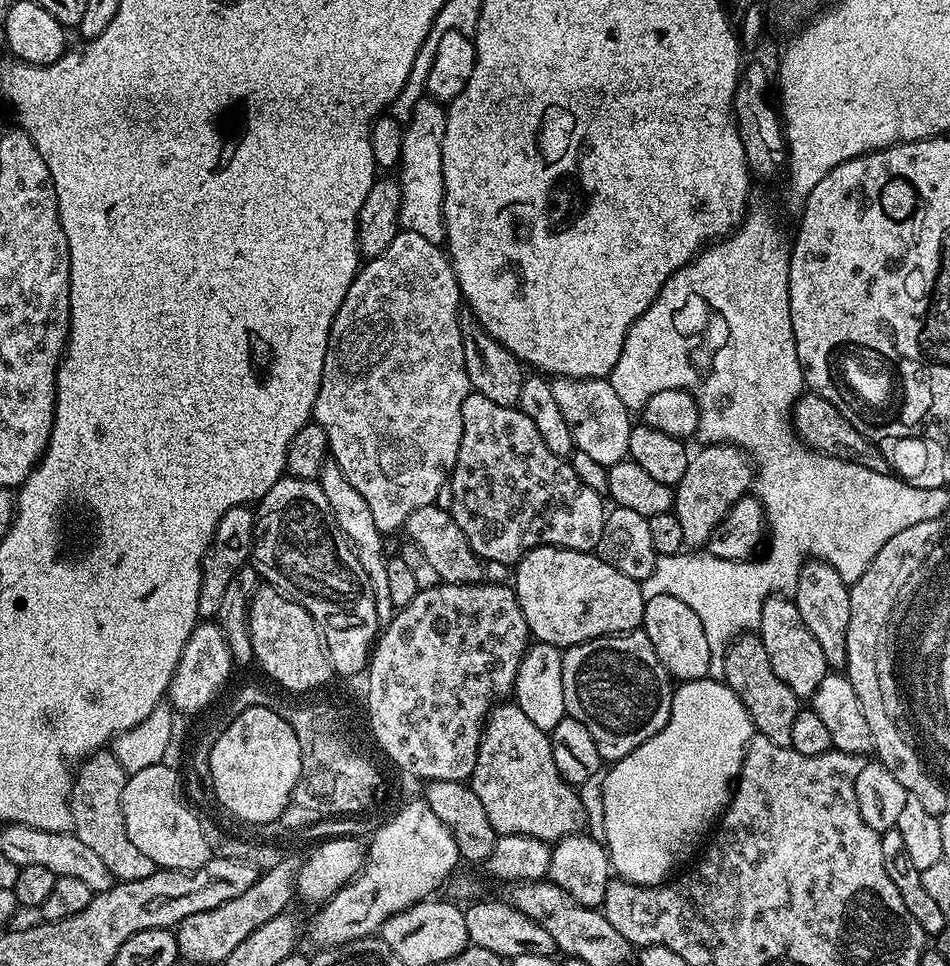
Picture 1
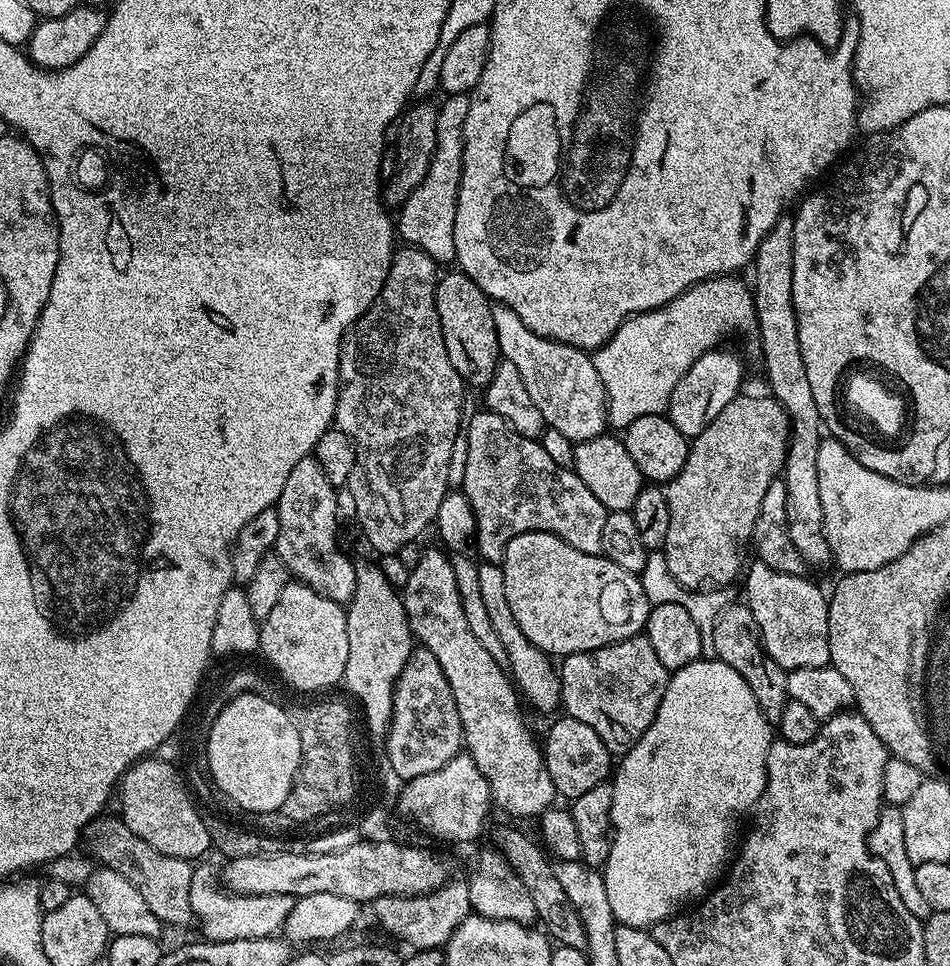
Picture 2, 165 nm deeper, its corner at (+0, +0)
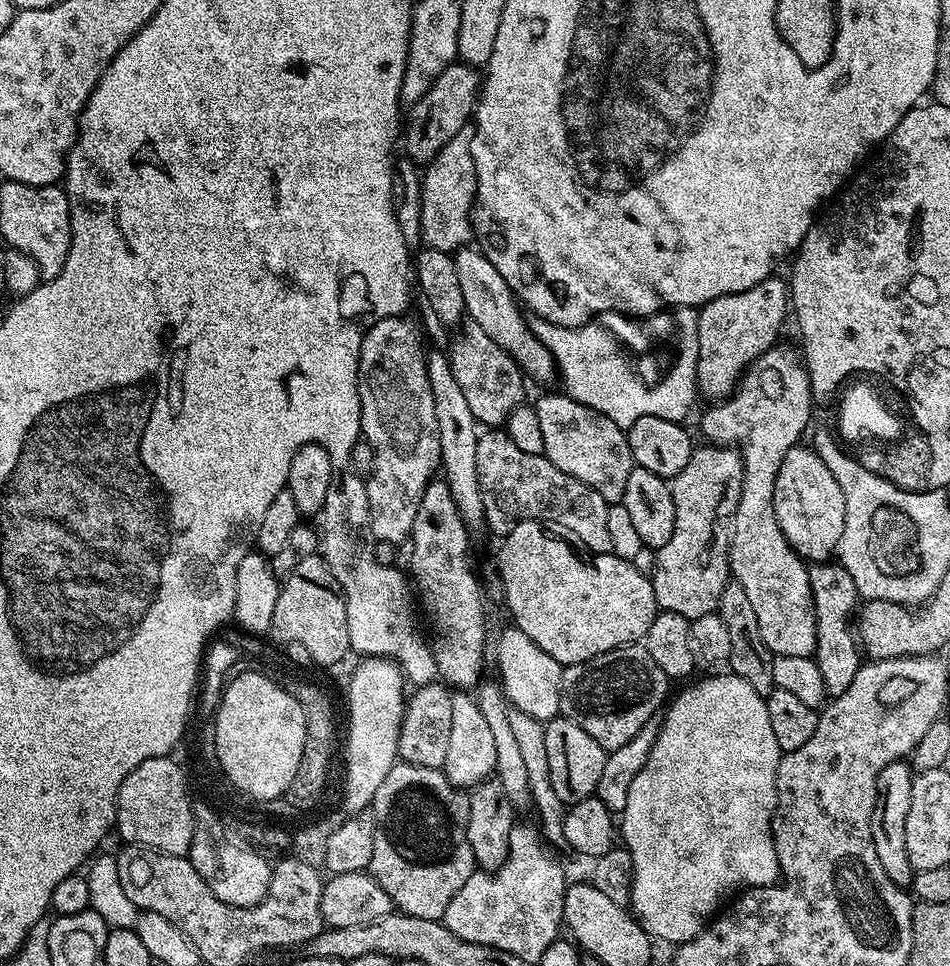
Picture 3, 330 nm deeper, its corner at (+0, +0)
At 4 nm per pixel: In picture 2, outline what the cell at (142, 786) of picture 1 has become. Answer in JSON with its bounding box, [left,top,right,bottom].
[118,758,213,862]

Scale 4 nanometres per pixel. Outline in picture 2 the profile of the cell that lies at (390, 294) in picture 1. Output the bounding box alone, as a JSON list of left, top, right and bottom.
[334,246,466,554]

